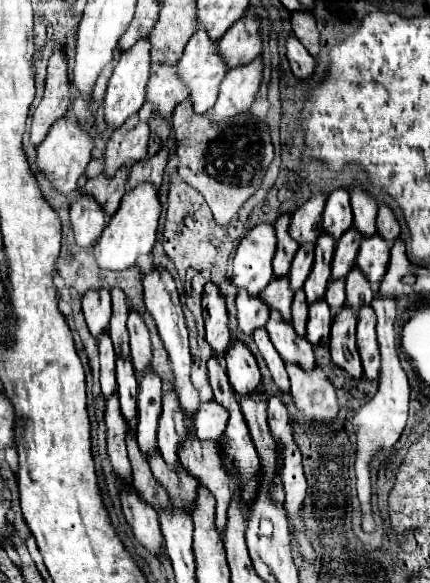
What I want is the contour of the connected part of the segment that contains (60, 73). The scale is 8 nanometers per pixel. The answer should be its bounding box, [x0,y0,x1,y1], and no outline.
[29,48,71,146]

